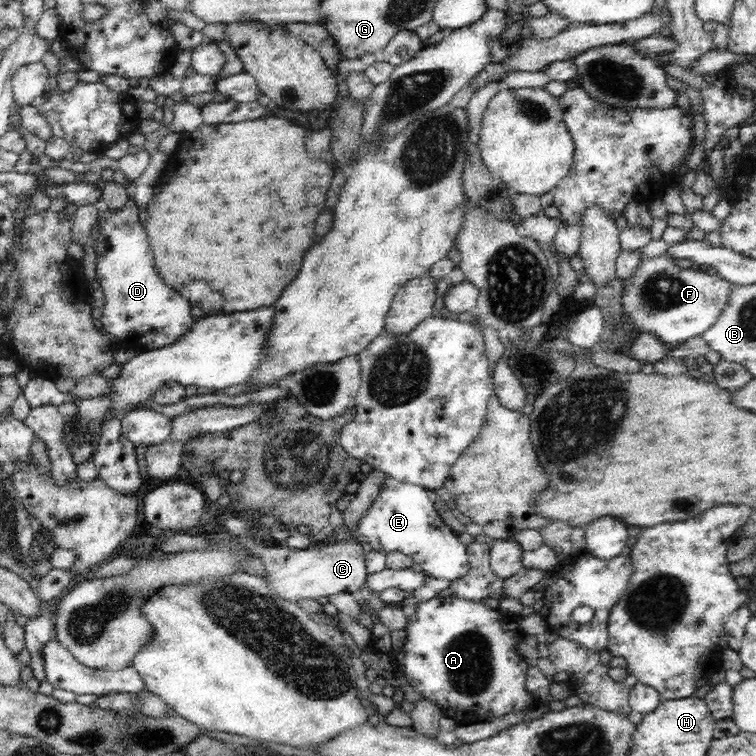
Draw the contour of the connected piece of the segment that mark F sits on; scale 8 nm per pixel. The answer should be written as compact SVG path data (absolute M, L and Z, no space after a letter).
M670 256L652 258L639 264L638 270L626 280L623 288L622 312L628 326L636 334L652 333L664 343L679 345L694 336L701 336L715 322L733 284L719 277L710 276L698 267L680 268Z

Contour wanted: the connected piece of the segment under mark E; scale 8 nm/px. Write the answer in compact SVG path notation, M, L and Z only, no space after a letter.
M386 478L380 494L372 507L364 514L352 530L343 524L341 531L327 541L342 544L345 539L357 540L358 544L369 543L372 550L388 555L400 551L422 566L423 572L432 578L454 581L468 572L467 546L460 543L458 536L442 522L440 514L428 496L430 491L422 486Z

